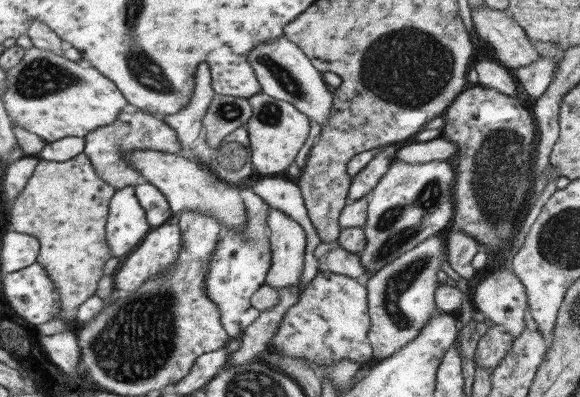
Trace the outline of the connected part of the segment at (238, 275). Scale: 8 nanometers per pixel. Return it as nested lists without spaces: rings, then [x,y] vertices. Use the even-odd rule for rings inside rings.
[[[253,189],[241,190],[241,196],[246,206],[246,236],[244,239],[239,233],[225,228],[223,238],[217,243],[216,254],[213,255],[211,272],[206,276],[206,293],[208,297],[221,309],[221,322],[231,338],[241,338],[244,328],[241,326],[241,317],[244,310],[252,307],[252,296],[266,284],[265,277],[272,264],[272,228],[268,223],[270,208],[268,202],[259,196]]]

